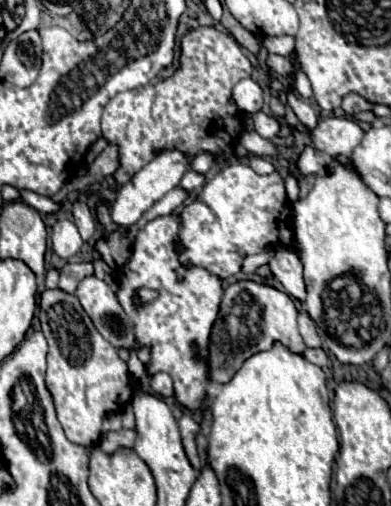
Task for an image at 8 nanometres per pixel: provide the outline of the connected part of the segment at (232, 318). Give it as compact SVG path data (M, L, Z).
M249 280L227 284L209 336L209 380L217 384L229 382L247 358L269 350L275 342L303 356L305 344L297 330L297 308L293 300L285 292Z

